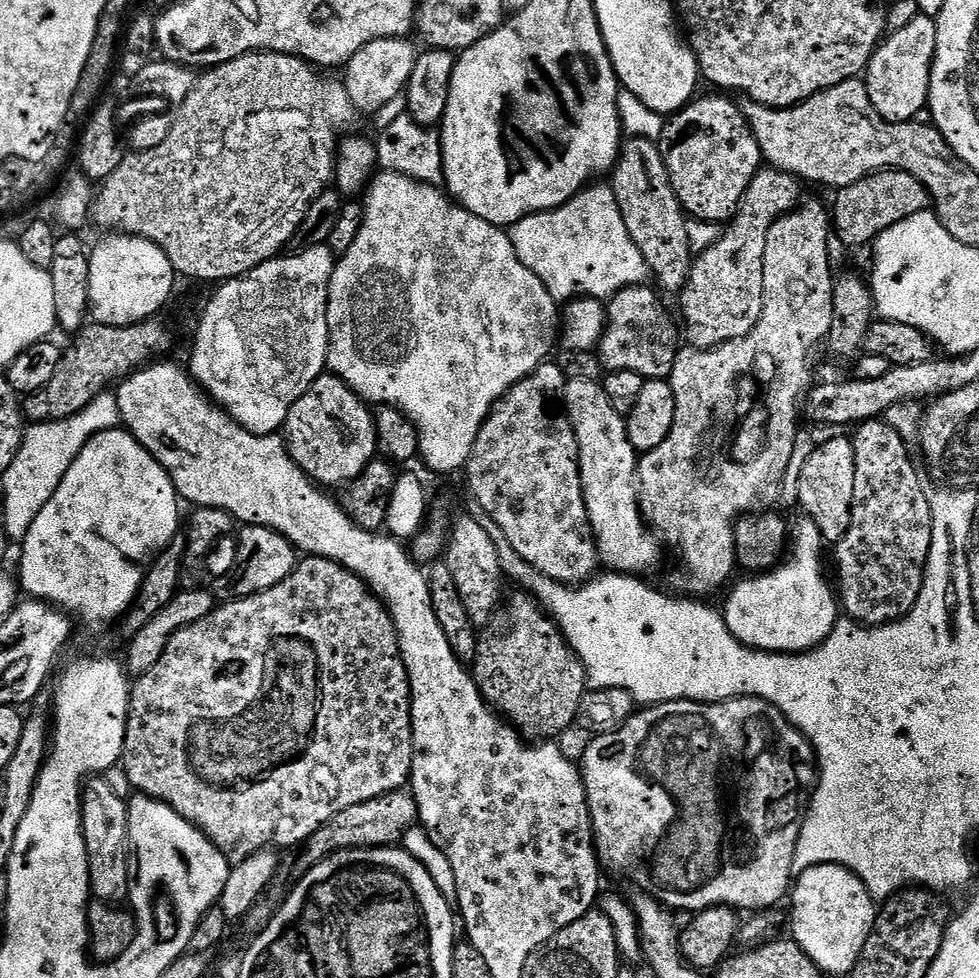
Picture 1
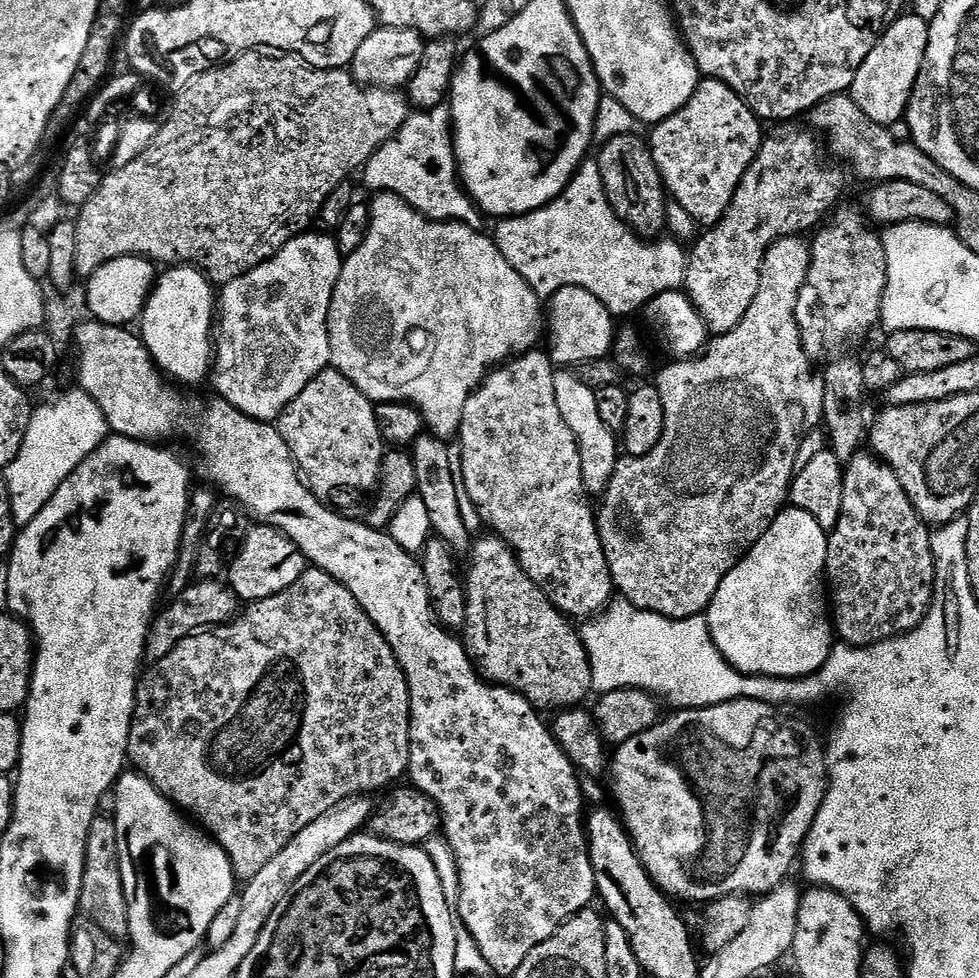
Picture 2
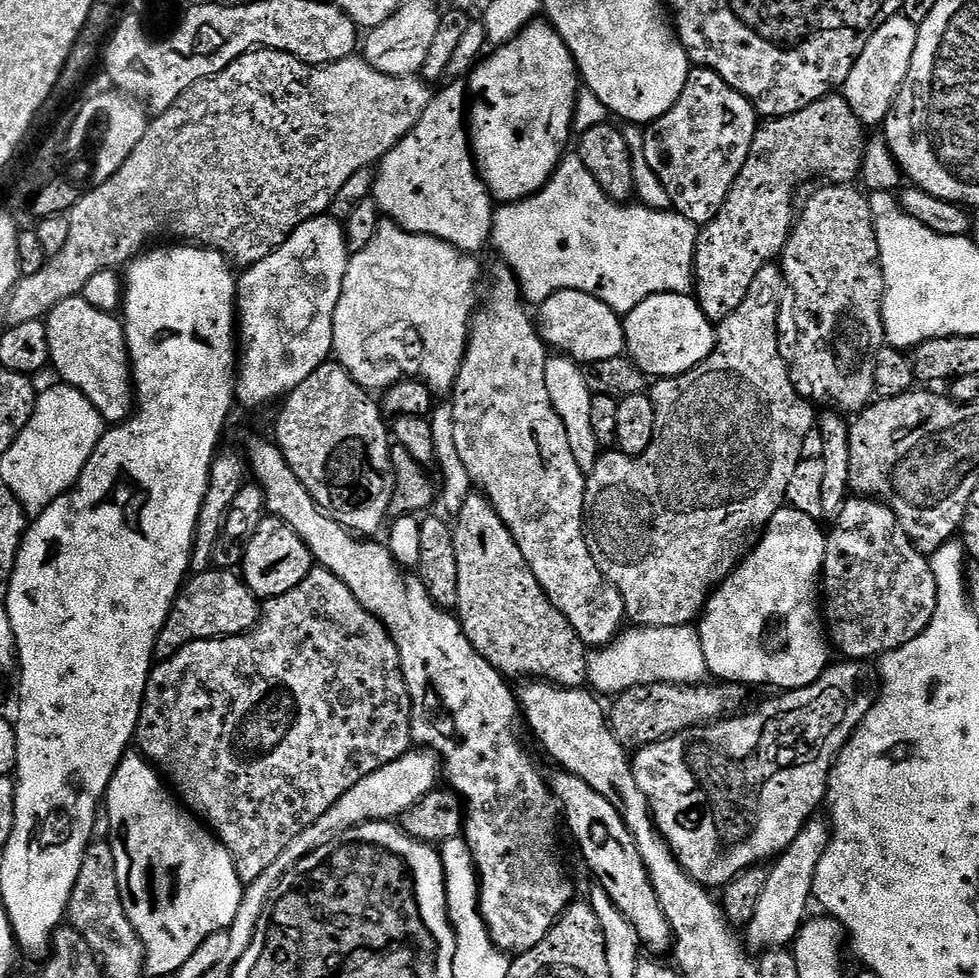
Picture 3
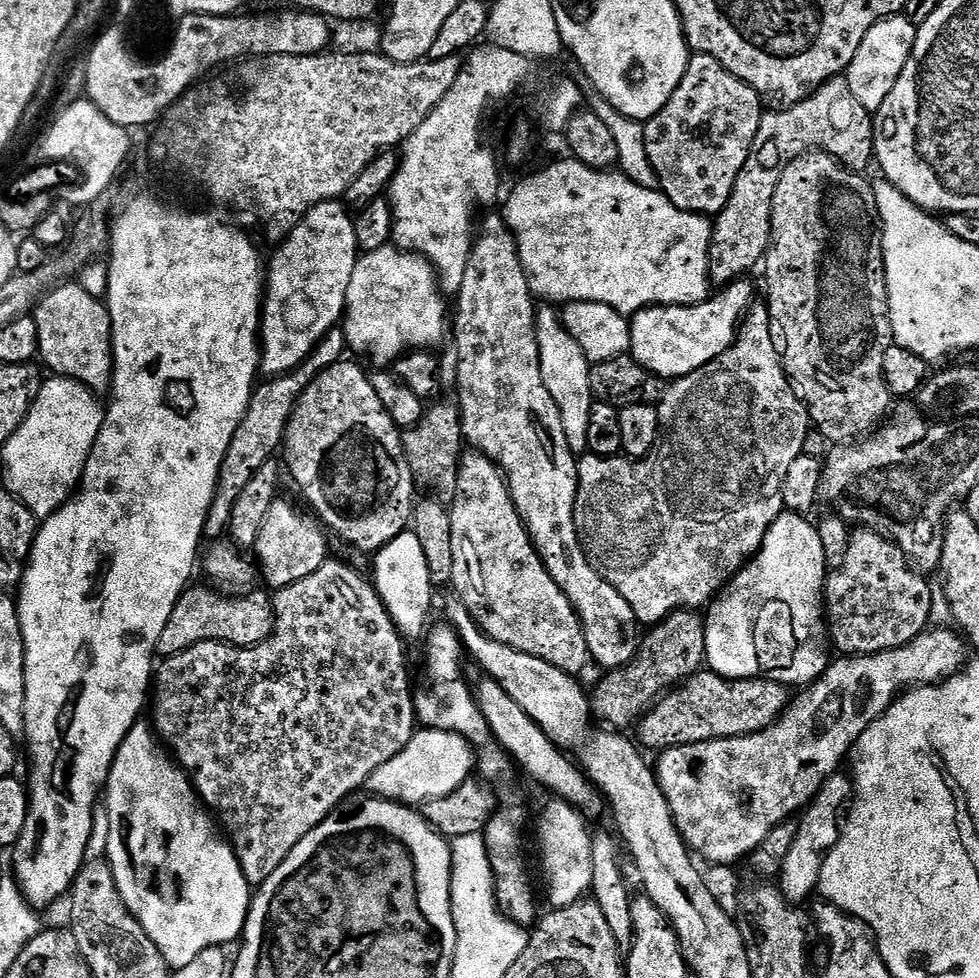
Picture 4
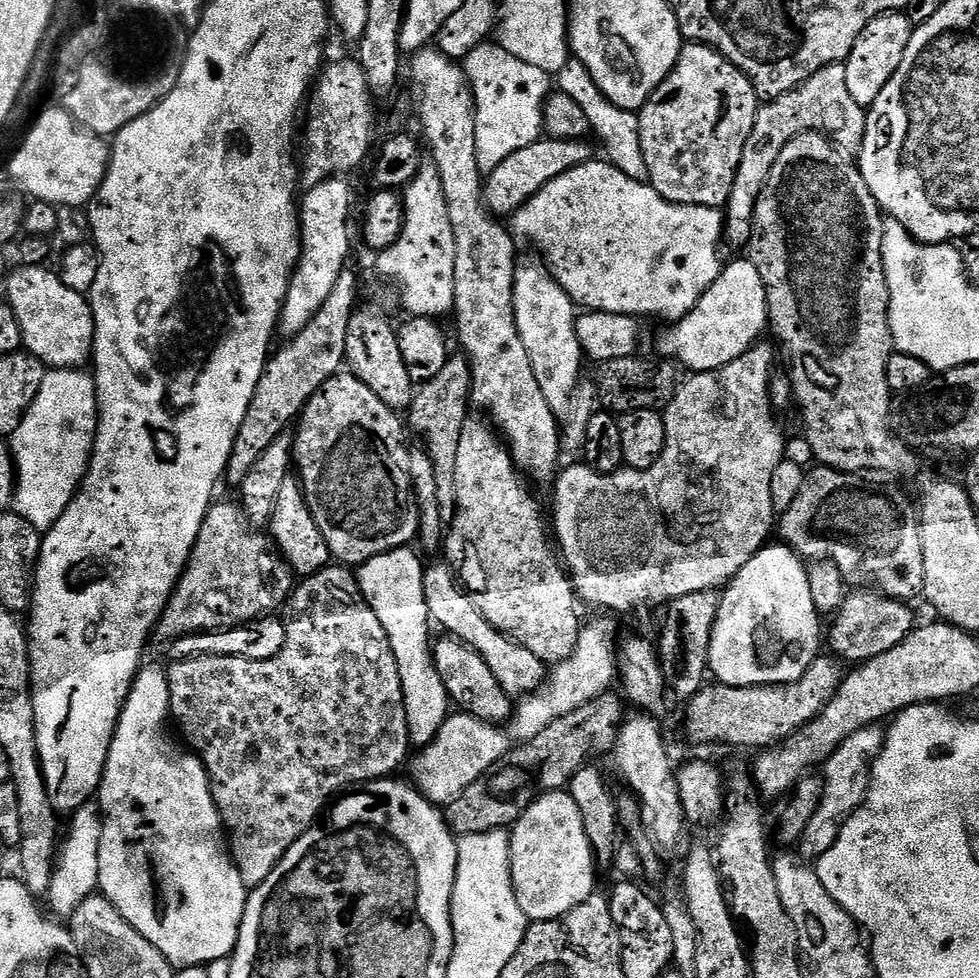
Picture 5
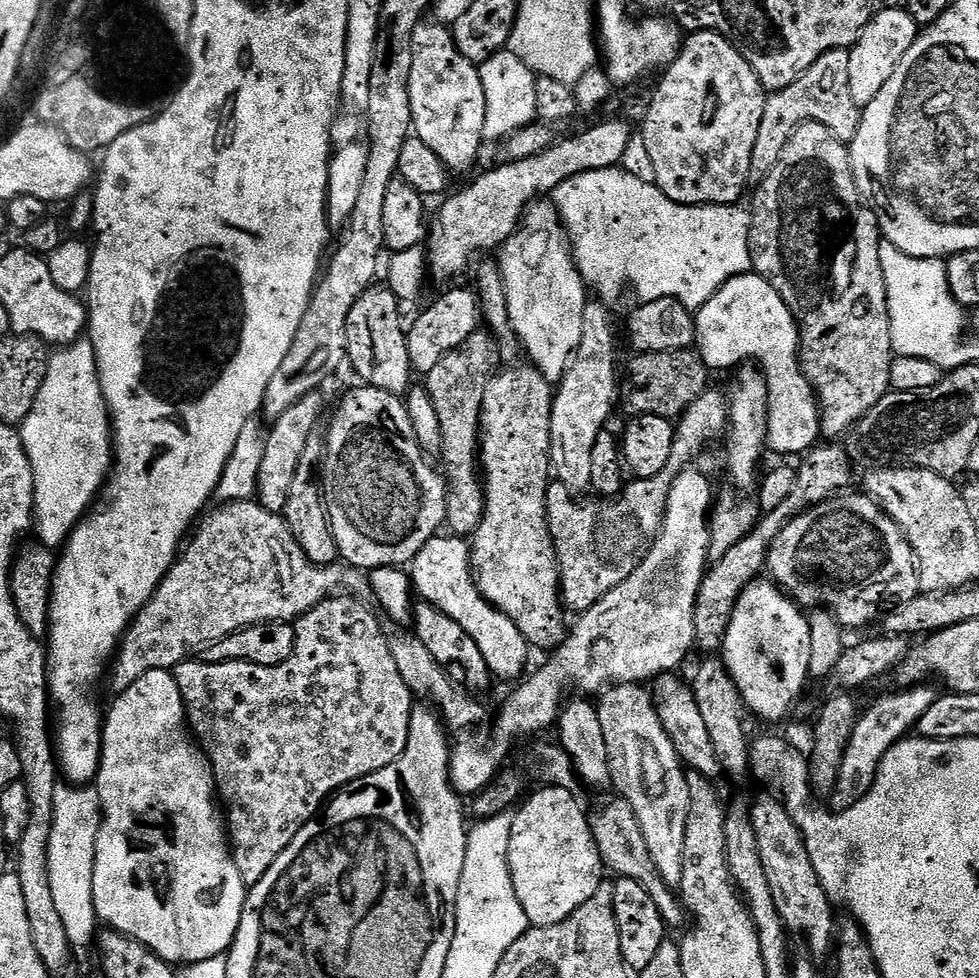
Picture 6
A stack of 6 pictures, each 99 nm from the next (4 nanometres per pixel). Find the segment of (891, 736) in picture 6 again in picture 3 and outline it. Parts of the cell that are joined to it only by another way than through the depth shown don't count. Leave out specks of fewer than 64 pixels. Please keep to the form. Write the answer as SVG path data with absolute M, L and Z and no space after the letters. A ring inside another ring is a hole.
M813 818L800 831L798 838L790 842L787 850L775 857L774 863L768 868L766 890L762 893L762 902L758 902L758 911L746 929L746 944L749 949L771 950L791 945L798 933L800 925L809 915L808 903L813 903L812 887L815 871L827 846L832 840L832 829L827 819Z

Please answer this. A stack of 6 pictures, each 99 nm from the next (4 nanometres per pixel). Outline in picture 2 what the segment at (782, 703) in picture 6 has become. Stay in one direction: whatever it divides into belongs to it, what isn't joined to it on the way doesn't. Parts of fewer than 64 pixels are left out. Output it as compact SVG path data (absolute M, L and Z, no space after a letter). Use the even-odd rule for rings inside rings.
M785 507L777 516L772 519L772 525L758 538L758 542L749 552L739 560L722 578L722 586L714 594L714 598L708 604L706 619L708 622L708 632L712 635L712 641L721 654L730 662L732 668L737 668L739 672L744 672L748 676L776 676L779 680L799 680L802 676L813 676L819 668L824 665L826 658L830 658L834 647L834 624L830 619L830 604L826 599L826 565L828 563L828 538L829 533L806 510L801 508Z

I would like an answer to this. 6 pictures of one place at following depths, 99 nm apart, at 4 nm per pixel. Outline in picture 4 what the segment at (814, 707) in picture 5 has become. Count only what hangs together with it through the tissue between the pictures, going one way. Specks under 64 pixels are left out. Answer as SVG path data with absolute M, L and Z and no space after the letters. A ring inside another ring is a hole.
M701 670L683 684L667 691L640 717L637 743L641 749L659 754L687 744L749 736L768 728L790 703L785 685L753 678L728 680L711 670Z

